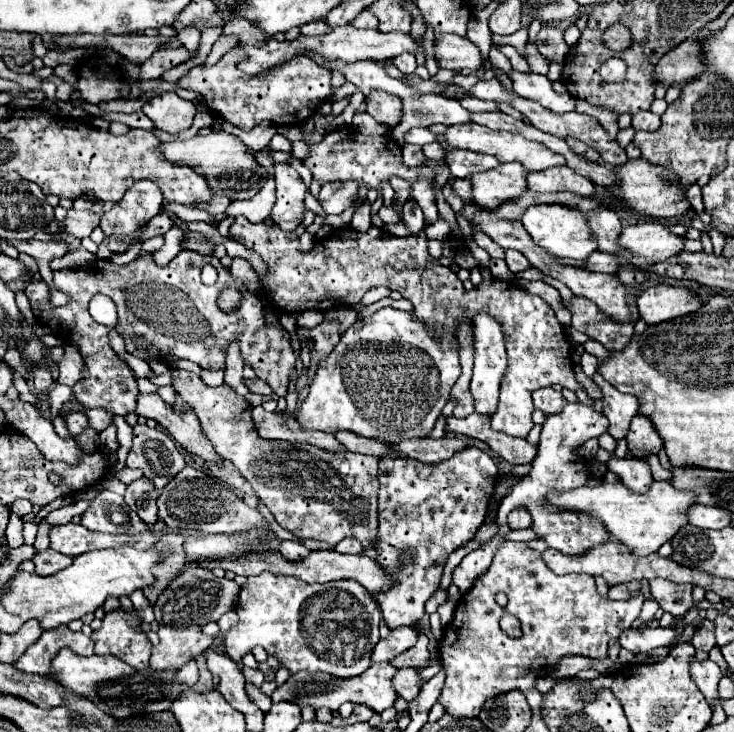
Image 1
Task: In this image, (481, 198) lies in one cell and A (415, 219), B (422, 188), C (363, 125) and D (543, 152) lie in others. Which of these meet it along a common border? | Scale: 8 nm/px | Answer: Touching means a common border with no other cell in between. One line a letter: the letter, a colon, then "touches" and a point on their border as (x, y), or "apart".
A: apart
B: apart
C: apart
D: touches (513, 162)

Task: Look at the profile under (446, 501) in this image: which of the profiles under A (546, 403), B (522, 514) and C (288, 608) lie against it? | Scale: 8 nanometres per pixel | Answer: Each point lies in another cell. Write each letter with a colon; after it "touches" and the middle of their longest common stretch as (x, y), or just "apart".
A: apart
B: apart
C: touches (377, 605)

